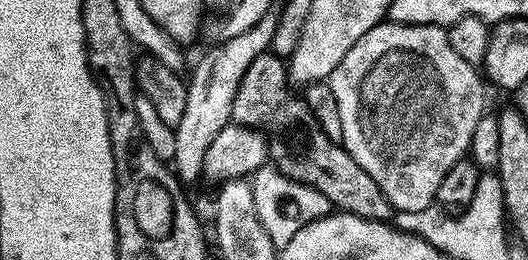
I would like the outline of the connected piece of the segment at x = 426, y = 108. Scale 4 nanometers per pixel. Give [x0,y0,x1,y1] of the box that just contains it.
[327,21,487,211]

